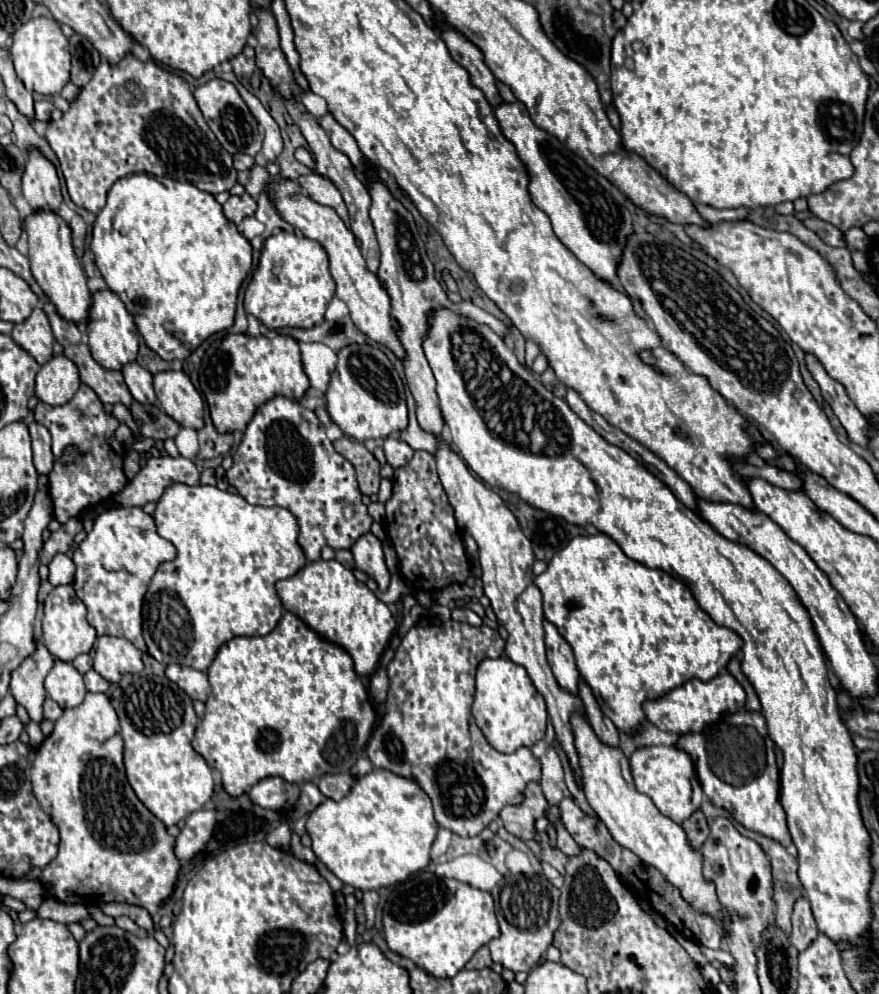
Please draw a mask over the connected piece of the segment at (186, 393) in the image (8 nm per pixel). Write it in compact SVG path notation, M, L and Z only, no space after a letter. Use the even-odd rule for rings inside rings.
M183 370L157 372L153 376L153 384L161 408L173 420L195 430L203 428L203 400Z

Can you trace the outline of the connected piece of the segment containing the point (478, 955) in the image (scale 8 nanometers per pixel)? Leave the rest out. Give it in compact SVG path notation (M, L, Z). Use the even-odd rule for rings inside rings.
M483 946L483 948L479 948L475 954L473 954L473 958L465 964L465 968L467 970L481 970L481 968L489 968L493 964L493 960L489 958L489 948L487 946Z

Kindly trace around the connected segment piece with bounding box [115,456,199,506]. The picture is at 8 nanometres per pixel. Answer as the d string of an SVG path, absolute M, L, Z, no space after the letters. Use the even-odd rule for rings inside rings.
M183 456L149 458L145 468L141 468L125 490L115 496L115 502L121 506L143 506L147 502L157 502L163 490L177 482L187 486L199 484L199 470L193 460Z

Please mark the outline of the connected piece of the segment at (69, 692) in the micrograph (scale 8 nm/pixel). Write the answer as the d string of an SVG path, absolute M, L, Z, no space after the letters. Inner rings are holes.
M55 660L53 670L45 678L45 690L61 708L79 706L87 694L83 676L75 670L73 664L63 660Z

